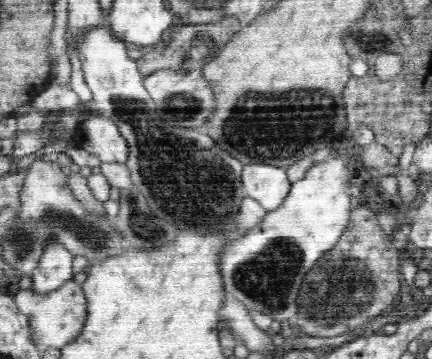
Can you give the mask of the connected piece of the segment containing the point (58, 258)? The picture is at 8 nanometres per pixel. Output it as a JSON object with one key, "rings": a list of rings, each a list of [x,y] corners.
{"rings":[[[50,239],[49,245],[44,247],[38,267],[34,269],[32,278],[32,290],[36,293],[50,293],[58,289],[64,282],[73,279],[71,254],[56,239]]]}

